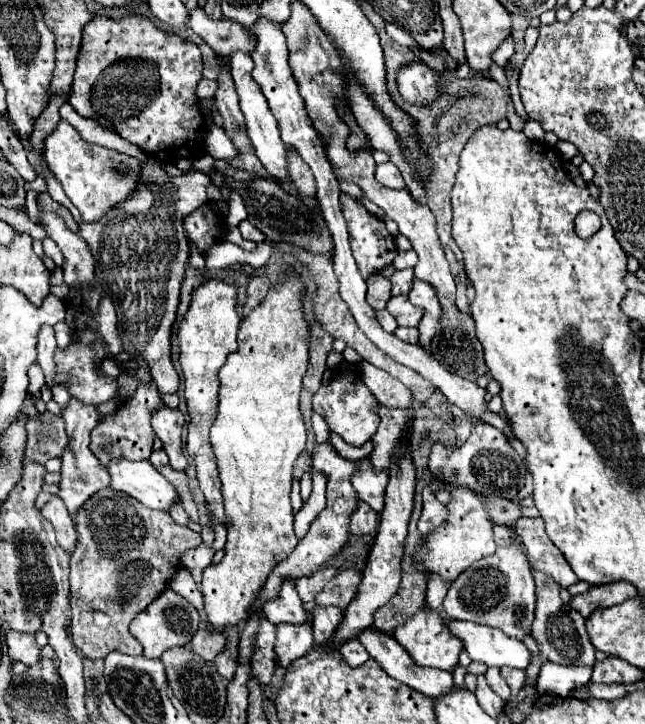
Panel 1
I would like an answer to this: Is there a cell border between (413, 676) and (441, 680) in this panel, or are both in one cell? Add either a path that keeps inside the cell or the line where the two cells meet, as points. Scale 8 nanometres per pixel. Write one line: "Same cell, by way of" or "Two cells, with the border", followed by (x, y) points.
Same cell, by way of (426, 683)

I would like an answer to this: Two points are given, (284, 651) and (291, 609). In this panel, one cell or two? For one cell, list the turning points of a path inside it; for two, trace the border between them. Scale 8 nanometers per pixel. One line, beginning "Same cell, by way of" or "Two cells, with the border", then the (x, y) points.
Two cells, with the border (277, 626), (280, 624), (295, 626), (310, 622)

